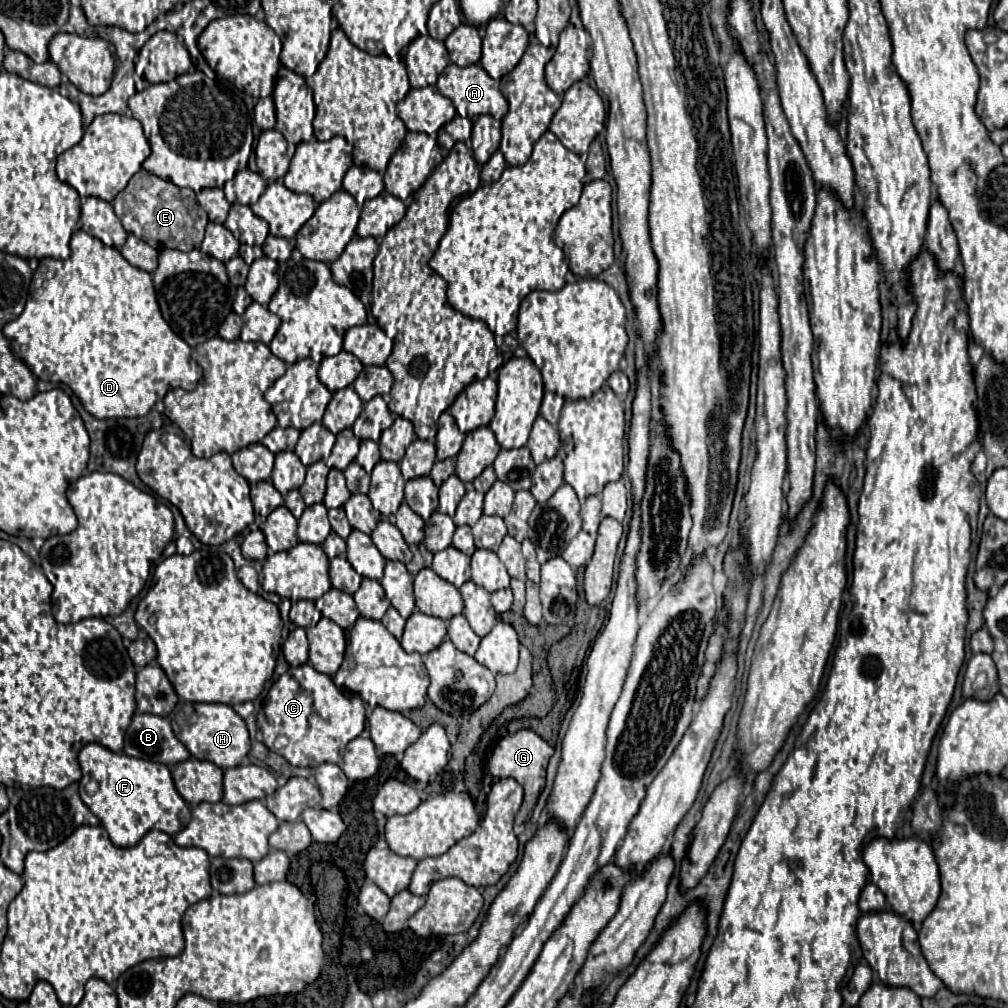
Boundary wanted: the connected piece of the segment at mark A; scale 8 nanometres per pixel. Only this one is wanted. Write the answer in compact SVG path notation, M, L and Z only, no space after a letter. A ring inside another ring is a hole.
M448 64L446 70L440 74L440 78L436 82L436 88L440 90L442 96L452 100L457 114L461 117L474 118L474 116L490 114L496 120L500 120L508 112L508 102L502 96L500 88L498 88L498 82L492 80L480 64L472 64L472 66L466 66L466 68L460 68L456 64Z

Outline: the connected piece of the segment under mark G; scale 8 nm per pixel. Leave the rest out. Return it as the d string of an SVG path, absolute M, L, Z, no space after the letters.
M520 730L514 736L501 738L492 752L492 758L488 760L488 772L494 778L514 778L518 784L522 784L524 808L520 808L520 814L518 814L520 820L526 820L538 802L538 796L546 784L546 766L552 754L554 754L554 748L546 740L542 740L536 732Z

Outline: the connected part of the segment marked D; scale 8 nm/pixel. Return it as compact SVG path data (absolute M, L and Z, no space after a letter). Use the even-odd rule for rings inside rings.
M76 230L72 234L70 250L72 250L72 254L70 254L68 260L54 260L54 258L42 258L40 260L40 264L38 264L38 268L36 268L36 272L32 276L30 300L26 302L24 312L16 320L12 320L12 322L8 322L4 326L4 336L8 338L12 352L30 368L30 372L36 378L50 380L50 382L64 382L80 398L80 402L86 408L86 412L90 412L94 418L138 418L138 416L146 416L154 408L154 404L166 396L168 390L172 390L172 388L194 390L196 384L202 378L202 368L198 368L192 362L190 346L182 338L178 338L172 332L172 328L166 324L166 320L162 318L158 302L156 302L156 292L154 292L154 284L150 280L150 274L140 270L140 268L130 266L130 262L126 258L122 258L122 254L116 248L104 246L98 238L86 234L84 230Z

